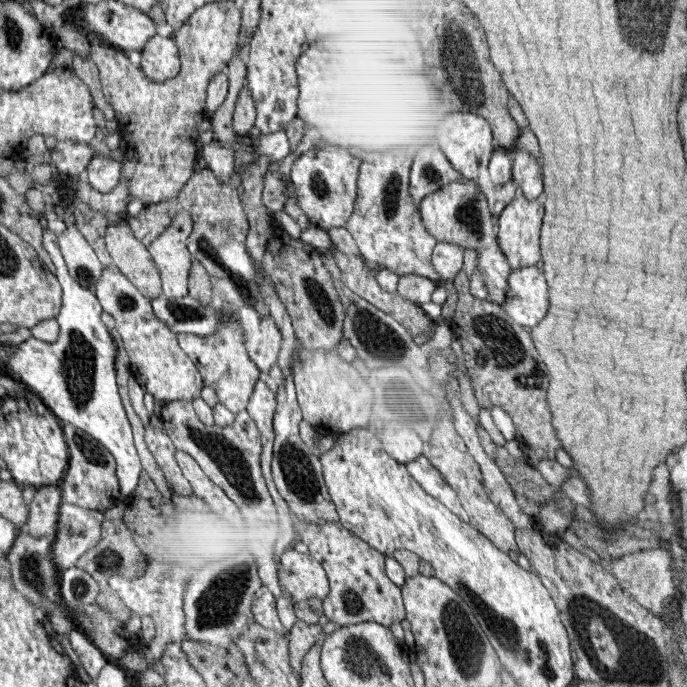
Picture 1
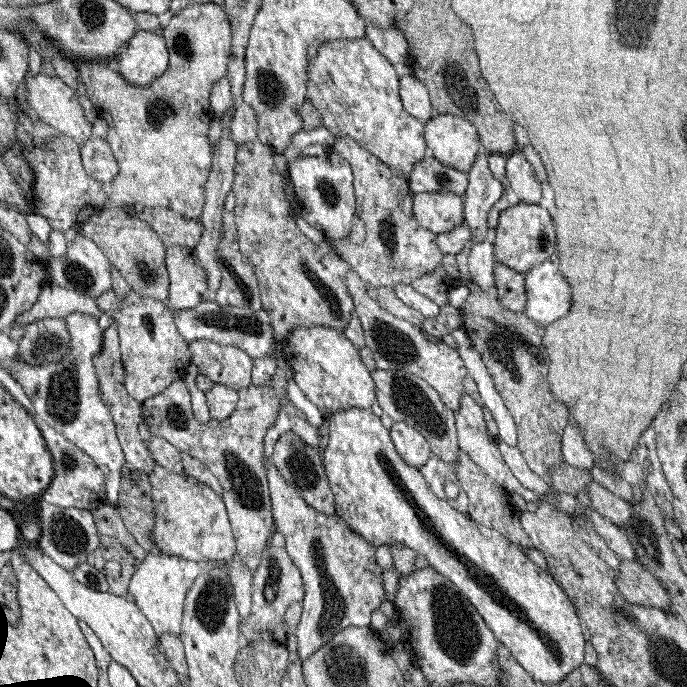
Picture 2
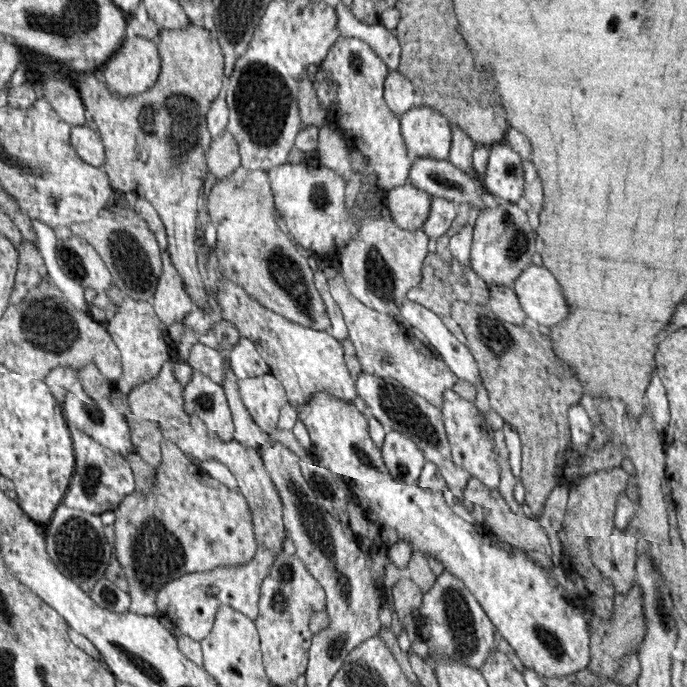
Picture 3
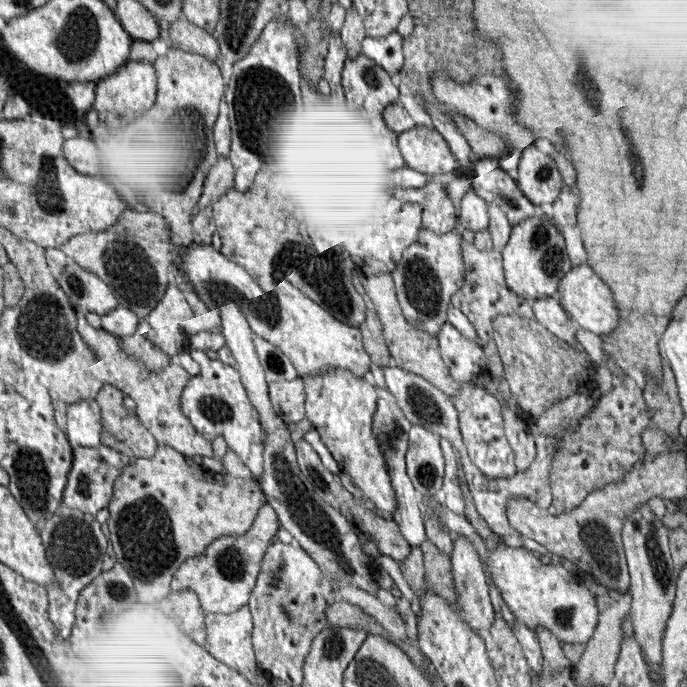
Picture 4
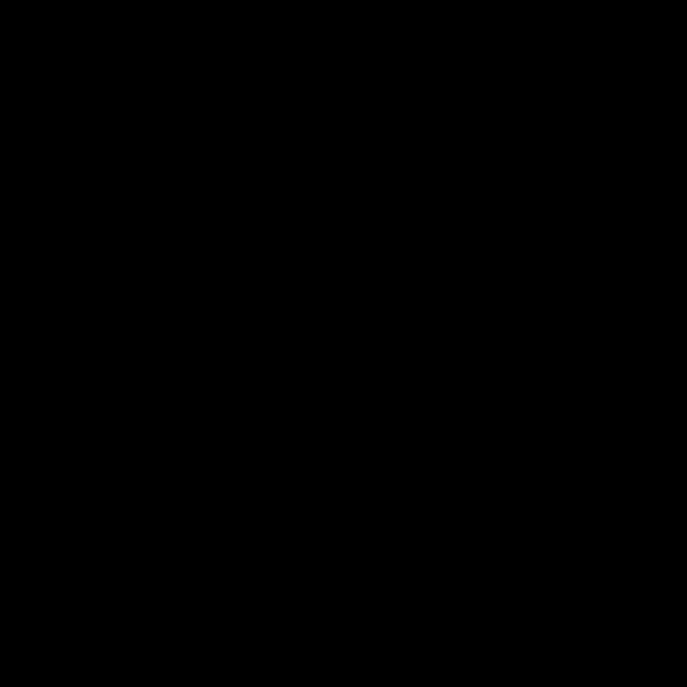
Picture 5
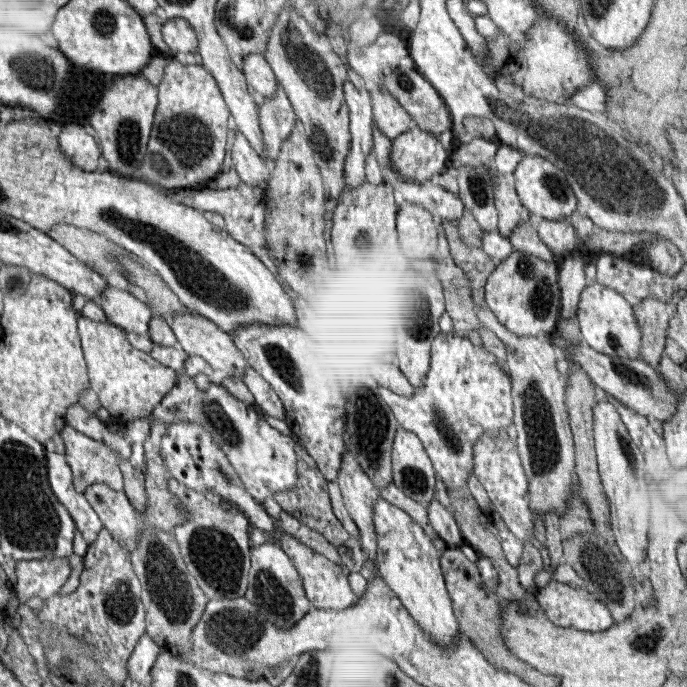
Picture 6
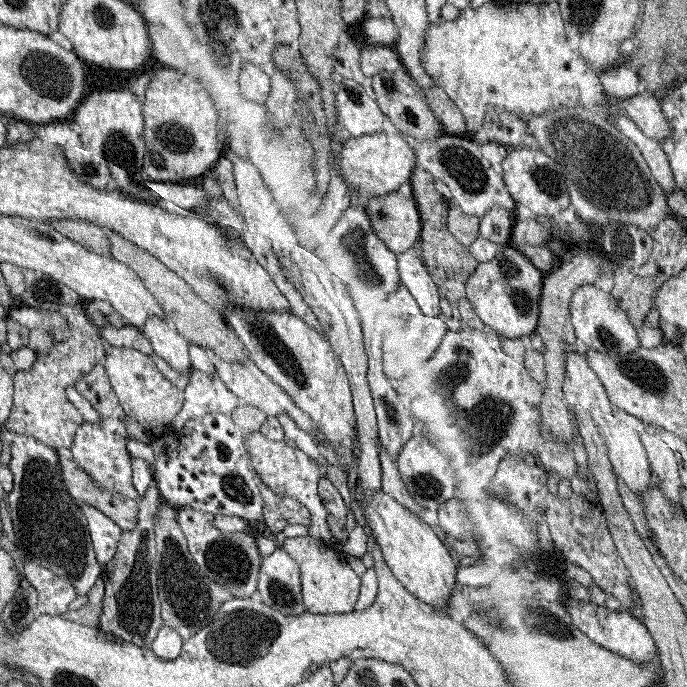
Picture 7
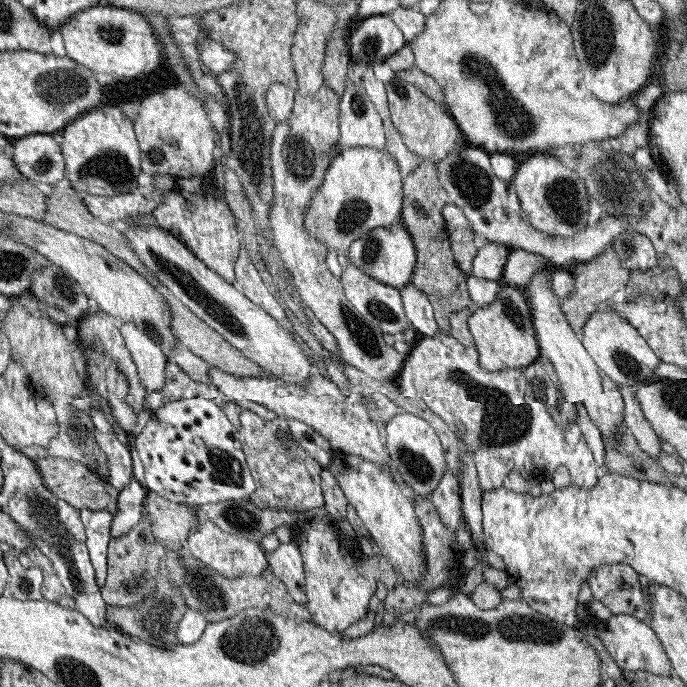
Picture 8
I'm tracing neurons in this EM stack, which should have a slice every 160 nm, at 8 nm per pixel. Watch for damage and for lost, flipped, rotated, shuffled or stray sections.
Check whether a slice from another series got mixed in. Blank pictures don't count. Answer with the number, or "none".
none

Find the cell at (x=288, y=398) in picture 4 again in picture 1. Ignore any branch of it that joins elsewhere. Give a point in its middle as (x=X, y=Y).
(x=231, y=457)

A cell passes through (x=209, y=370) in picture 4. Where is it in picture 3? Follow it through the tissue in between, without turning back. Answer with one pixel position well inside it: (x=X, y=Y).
(x=203, y=398)

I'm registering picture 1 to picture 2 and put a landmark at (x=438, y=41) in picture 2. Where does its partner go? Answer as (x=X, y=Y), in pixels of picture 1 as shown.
(x=443, y=35)

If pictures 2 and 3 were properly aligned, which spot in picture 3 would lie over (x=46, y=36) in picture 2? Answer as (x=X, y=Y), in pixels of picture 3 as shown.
(x=45, y=27)

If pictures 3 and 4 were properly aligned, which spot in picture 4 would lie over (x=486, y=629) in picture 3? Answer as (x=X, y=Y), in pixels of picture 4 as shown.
(x=491, y=620)

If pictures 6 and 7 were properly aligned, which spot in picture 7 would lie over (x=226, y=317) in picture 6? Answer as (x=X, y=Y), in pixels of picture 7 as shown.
(x=246, y=331)

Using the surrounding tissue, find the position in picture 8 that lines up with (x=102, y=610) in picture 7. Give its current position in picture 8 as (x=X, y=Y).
(x=102, y=596)

